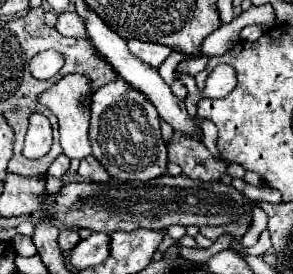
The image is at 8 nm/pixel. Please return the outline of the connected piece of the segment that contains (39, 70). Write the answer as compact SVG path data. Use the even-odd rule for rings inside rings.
M45 50L45 52L31 58L29 70L35 78L49 80L61 70L61 66L63 66L63 56L57 50Z

